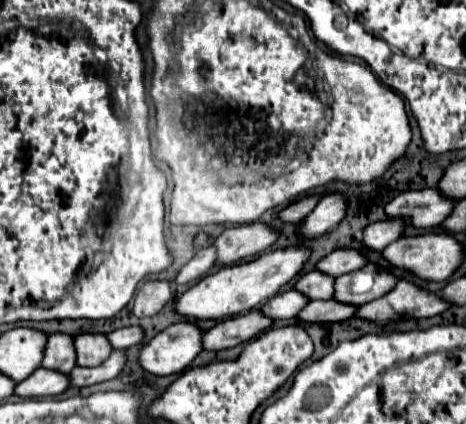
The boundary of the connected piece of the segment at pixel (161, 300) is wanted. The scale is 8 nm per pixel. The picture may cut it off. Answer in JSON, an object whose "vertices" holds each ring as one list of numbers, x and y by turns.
{"vertices":[[148,279,136,293,132,313,136,317,150,317,160,311,160,307,166,305,166,281]]}

